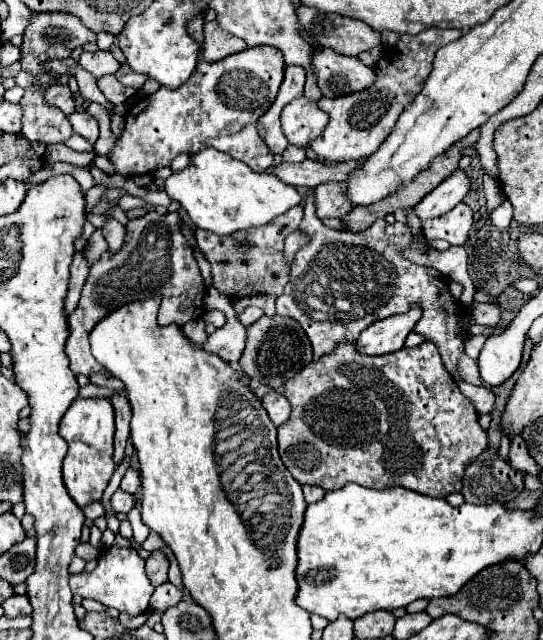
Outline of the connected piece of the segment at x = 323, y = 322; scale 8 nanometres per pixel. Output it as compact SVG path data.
M313 191L305 201L305 215L299 225L311 235L311 243L301 247L291 263L291 281L285 293L277 299L277 315L295 319L307 333L315 359L333 353L339 343L355 343L359 333L375 321L385 317L407 313L413 305L423 309L423 317L415 325L415 333L435 343L445 369L455 377L457 387L473 403L477 413L491 413L495 395L491 389L467 385L459 377L459 357L465 355L465 341L473 327L469 307L457 301L447 285L447 279L433 267L415 265L403 257L403 251L411 247L411 229L403 223L375 221L369 229L351 233L337 231L323 225L315 215Z

